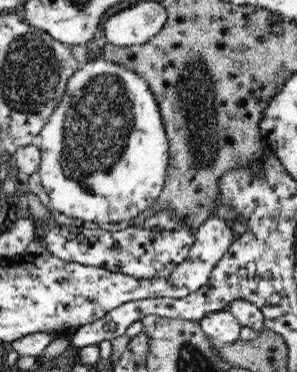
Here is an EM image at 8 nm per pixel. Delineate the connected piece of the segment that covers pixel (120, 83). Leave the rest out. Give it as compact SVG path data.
M105 58L89 60L82 64L79 69L69 76L65 94L63 94L61 102L57 104L57 108L53 110L53 114L49 116L49 120L45 122L40 135L41 145L39 148L41 149L41 159L38 173L41 176L41 185L51 199L49 210L57 210L69 218L79 219L84 221L84 223L90 224L131 222L140 212L151 207L163 191L170 154L170 144L164 127L164 119L161 116L160 107L151 86L148 85L148 82L145 82L144 78L141 78L140 74L129 70L128 67L109 62Z

